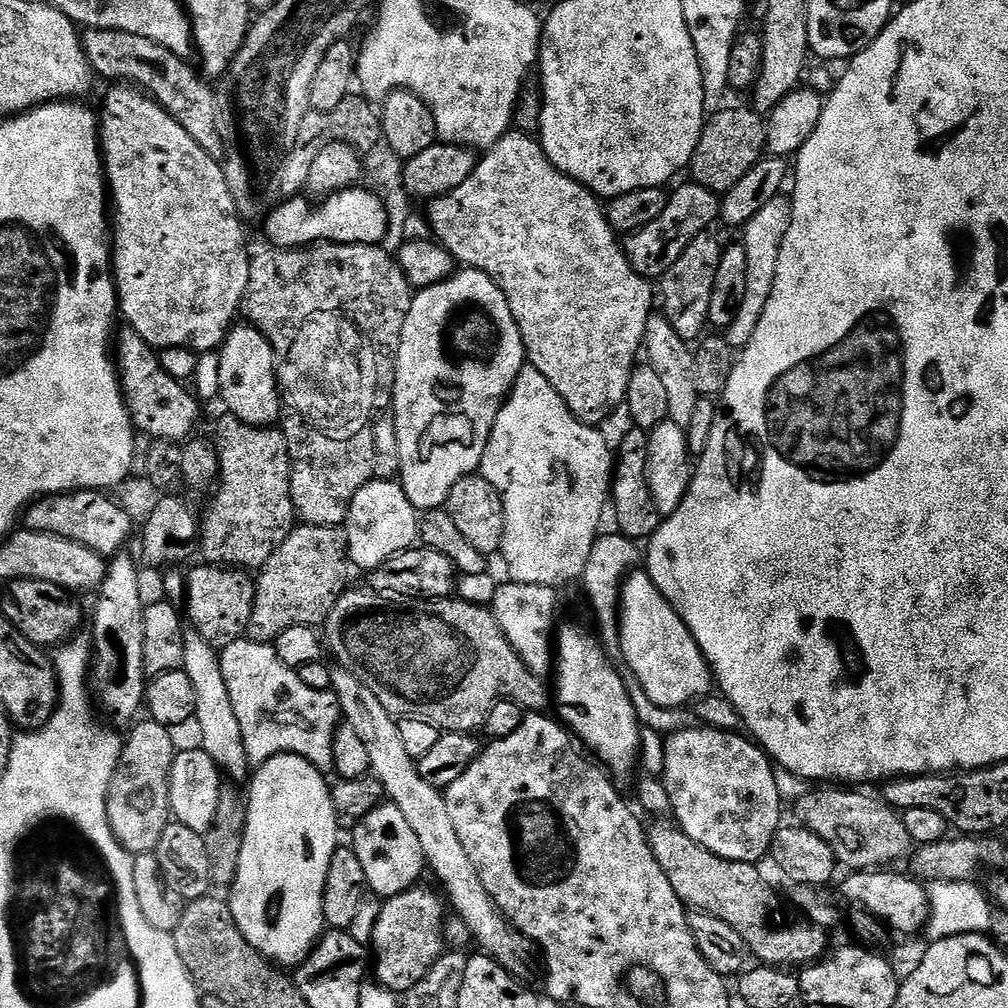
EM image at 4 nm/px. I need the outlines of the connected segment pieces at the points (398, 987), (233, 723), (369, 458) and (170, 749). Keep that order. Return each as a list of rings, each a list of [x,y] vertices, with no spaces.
[[[417,886],[387,897],[374,926],[370,952],[376,955],[375,979],[397,994],[407,994],[428,973],[430,966],[434,966],[445,947],[441,936],[446,917],[445,901],[424,887]]]
[[[185,627],[183,632],[183,666],[182,671],[187,674],[187,678],[193,683],[195,714],[193,716],[192,726],[195,726],[193,747],[200,748],[217,764],[217,767],[228,777],[234,780],[233,783],[245,783],[250,776],[250,765],[248,755],[246,754],[245,742],[242,740],[242,728],[235,717],[234,706],[231,705],[229,690],[226,688],[226,682],[222,677],[219,653],[217,649],[210,647],[205,639],[192,627]]]
[[[313,244],[302,248],[272,248],[268,252],[260,252],[251,257],[250,278],[244,291],[242,316],[247,323],[257,328],[272,344],[276,352],[276,378],[281,393],[285,394],[294,408],[292,416],[304,428],[283,429],[288,440],[288,457],[292,459],[292,473],[290,474],[290,494],[295,515],[305,524],[314,526],[341,527],[347,518],[351,500],[367,483],[376,476],[374,470],[374,438],[371,427],[374,423],[376,395],[380,392],[380,375],[393,367],[396,359],[396,348],[400,344],[400,335],[408,307],[412,305],[414,295],[408,279],[402,274],[397,257],[392,256],[380,244]]]
[[[144,718],[141,724],[133,723],[128,736],[124,740],[124,753],[120,755],[120,765],[116,767],[114,778],[108,787],[108,821],[112,827],[112,835],[126,851],[133,854],[141,852],[155,853],[158,838],[162,838],[162,830],[170,823],[172,807],[170,806],[170,774],[176,761],[178,745],[173,729]]]

